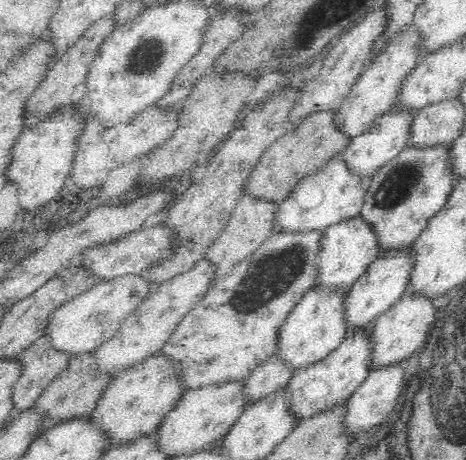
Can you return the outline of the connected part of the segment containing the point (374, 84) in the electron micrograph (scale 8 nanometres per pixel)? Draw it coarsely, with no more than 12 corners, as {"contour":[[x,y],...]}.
{"contour":[[410,25],[371,61],[334,112],[336,131],[368,133],[420,55]]}

